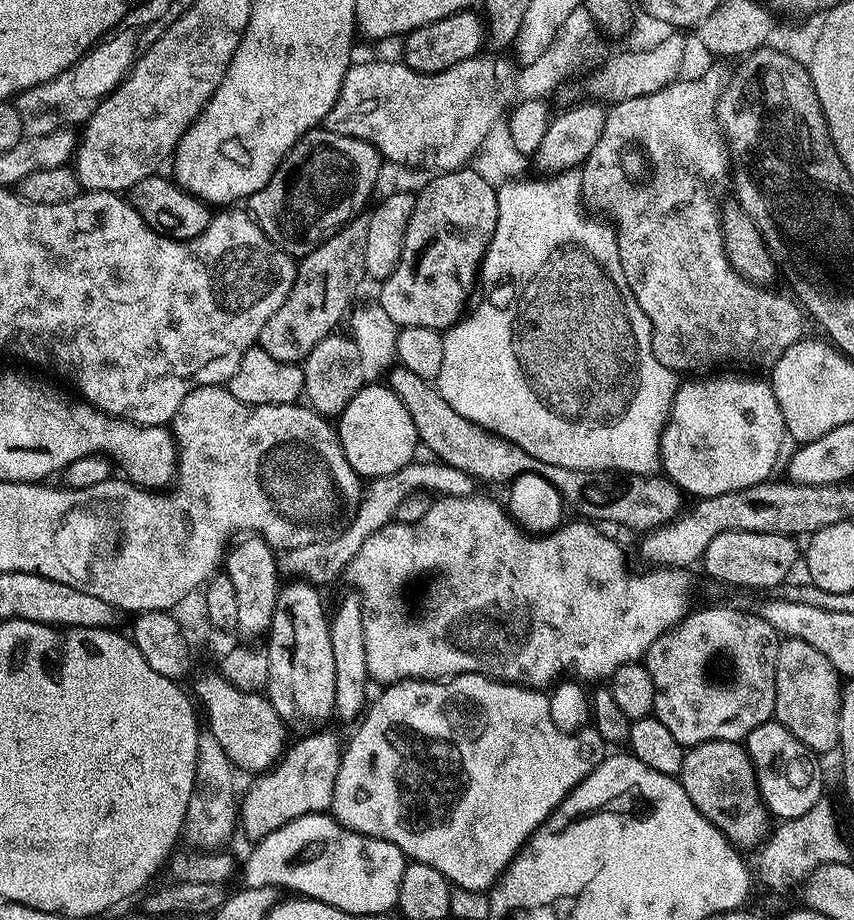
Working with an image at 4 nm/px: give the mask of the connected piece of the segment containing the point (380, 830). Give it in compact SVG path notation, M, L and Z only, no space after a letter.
M471 672L450 676L447 680L397 680L395 684L387 685L383 691L376 701L371 701L370 707L355 725L356 733L346 740L346 747L340 753L338 778L334 778L331 815L342 826L358 834L394 842L394 846L398 846L398 850L402 850L409 861L434 866L434 870L445 876L449 884L462 890L487 893L493 888L500 875L510 866L512 859L538 830L538 826L542 826L542 822L550 818L550 814L563 802L566 794L570 794L570 790L574 790L574 786L578 786L582 778L590 775L604 761L606 755L602 734L598 734L595 728L585 726L579 732L558 730L558 726L554 726L554 718L550 718L548 692L539 688L523 688L521 684L507 684Z

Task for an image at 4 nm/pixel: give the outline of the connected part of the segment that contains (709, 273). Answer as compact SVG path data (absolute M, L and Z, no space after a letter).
M708 68L697 80L685 80L680 78L675 83L665 86L657 93L646 94L629 100L622 100L613 103L607 109L606 127L602 130L602 138L598 138L598 146L590 150L590 154L584 160L579 169L580 181L582 182L582 194L585 205L589 209L597 208L609 221L614 222L616 230L616 241L618 242L618 254L622 258L622 270L626 274L626 282L638 302L642 306L642 314L652 327L652 353L662 362L662 366L672 369L677 374L708 374L713 370L720 370L723 364L737 364L740 370L756 370L752 368L764 368L771 370L794 346L794 342L805 339L804 320L806 313L799 303L791 295L783 296L780 292L768 292L767 287L752 284L744 277L732 269L730 262L726 258L724 249L724 230L722 227L722 212L716 209L716 200L712 197L712 192L708 189L708 184L704 180L720 180L727 177L730 172L730 153L724 134L720 130L720 121L716 119L716 103L720 100L720 94L726 87L726 76L723 76L716 68Z

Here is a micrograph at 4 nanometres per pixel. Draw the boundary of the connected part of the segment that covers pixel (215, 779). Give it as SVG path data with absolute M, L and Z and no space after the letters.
M207 730L198 738L198 758L194 770L194 790L190 790L190 806L186 806L183 839L189 840L196 850L220 850L238 828L238 792L236 796L237 769L222 750L218 738Z

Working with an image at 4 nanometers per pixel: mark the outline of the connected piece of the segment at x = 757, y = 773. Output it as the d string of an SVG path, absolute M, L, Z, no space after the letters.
M776 719L754 726L746 737L746 747L758 799L768 809L769 817L780 822L799 818L825 795L824 784L820 781L820 764L816 761L819 759Z

